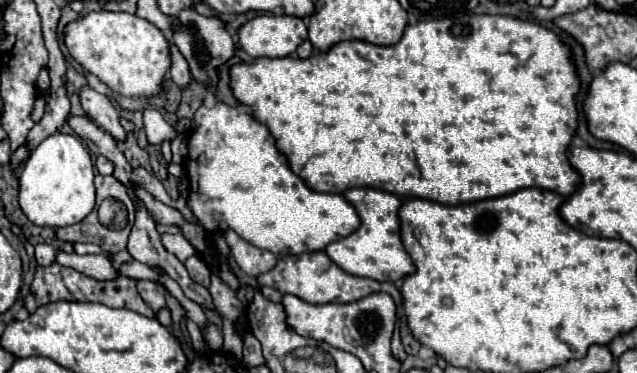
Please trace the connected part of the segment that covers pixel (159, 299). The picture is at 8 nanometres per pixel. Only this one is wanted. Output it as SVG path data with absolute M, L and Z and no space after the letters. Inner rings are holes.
M138 281L136 283L138 287L138 293L140 297L144 299L144 303L154 311L158 313L160 309L166 307L166 289L158 283L152 283L152 281Z

